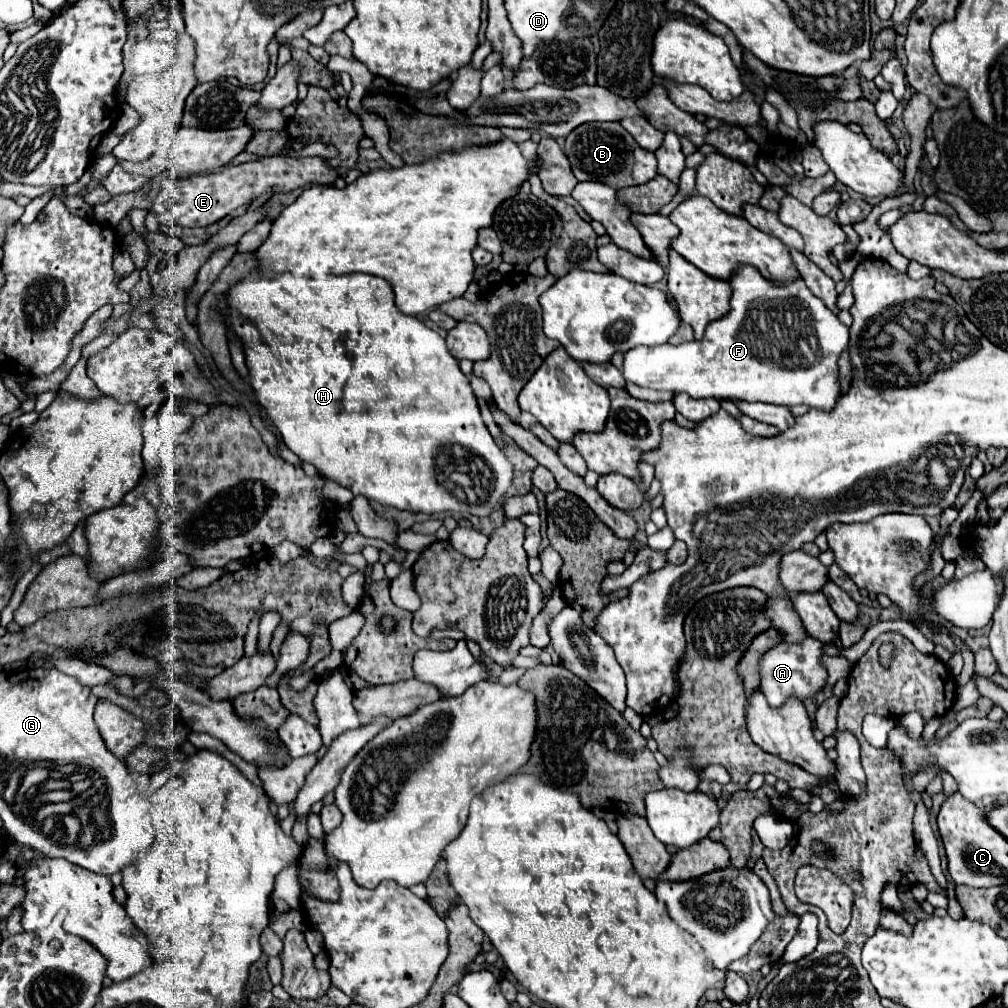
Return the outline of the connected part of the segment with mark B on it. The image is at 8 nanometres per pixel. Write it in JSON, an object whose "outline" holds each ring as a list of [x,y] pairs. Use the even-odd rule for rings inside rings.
{"outline":[[[585,123],[565,139],[565,155],[579,181],[601,181],[613,189],[643,185],[657,175],[657,159],[651,151],[641,151],[635,139],[619,123]]]}

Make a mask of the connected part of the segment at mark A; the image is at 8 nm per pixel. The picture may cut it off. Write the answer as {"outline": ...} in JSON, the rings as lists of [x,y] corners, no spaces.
{"outline":[[[807,636],[801,643],[779,643],[761,657],[757,669],[761,675],[759,689],[771,707],[781,707],[789,697],[797,697],[799,701],[811,699],[825,687],[829,675],[820,659],[822,646],[818,639]]]}

